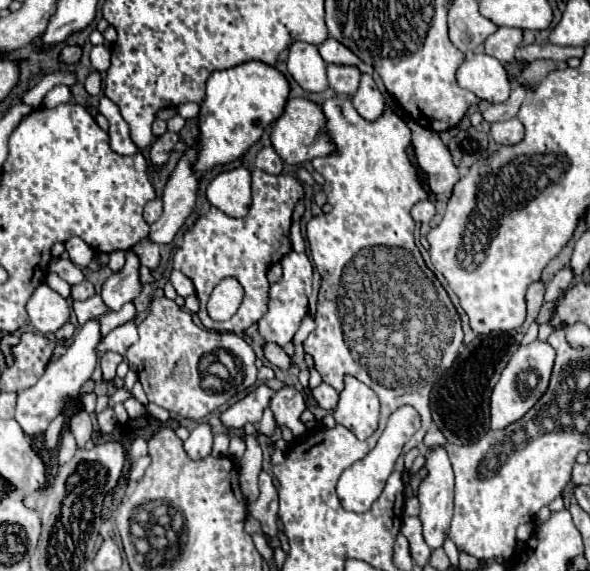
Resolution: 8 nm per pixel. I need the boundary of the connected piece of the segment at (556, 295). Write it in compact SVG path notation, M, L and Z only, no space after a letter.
M569 267L561 269L561 271L549 281L549 285L547 285L547 291L545 291L545 303L549 303L549 301L555 303L557 299L561 299L561 295L571 287L571 283L573 283L573 275L571 275Z

